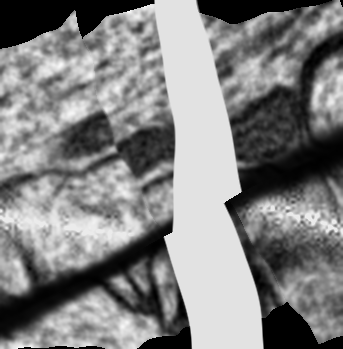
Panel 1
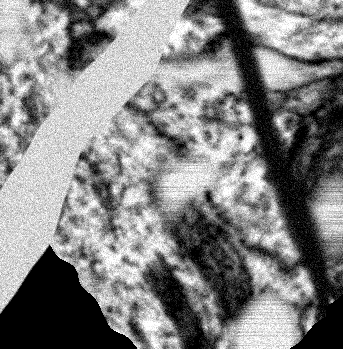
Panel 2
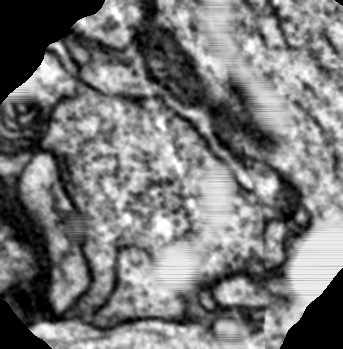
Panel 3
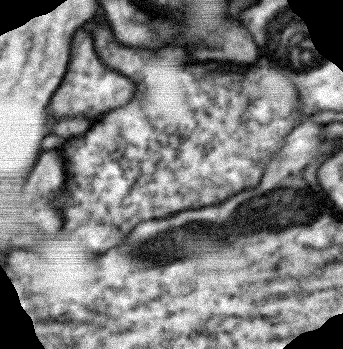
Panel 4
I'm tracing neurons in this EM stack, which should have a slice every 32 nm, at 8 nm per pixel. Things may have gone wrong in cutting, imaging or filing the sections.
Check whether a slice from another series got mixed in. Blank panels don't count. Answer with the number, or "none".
none

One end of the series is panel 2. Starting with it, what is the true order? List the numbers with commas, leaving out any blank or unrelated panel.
2, 1, 4, 3

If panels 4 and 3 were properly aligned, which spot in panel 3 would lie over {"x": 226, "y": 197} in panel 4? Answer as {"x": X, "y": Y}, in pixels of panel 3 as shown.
{"x": 183, "y": 120}

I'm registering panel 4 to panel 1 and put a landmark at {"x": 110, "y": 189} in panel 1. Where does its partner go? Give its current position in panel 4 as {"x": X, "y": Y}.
{"x": 152, "y": 194}

